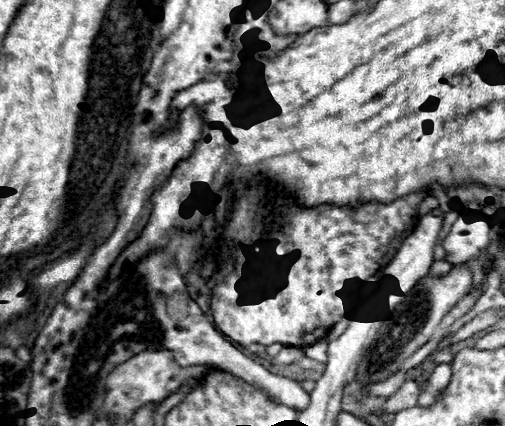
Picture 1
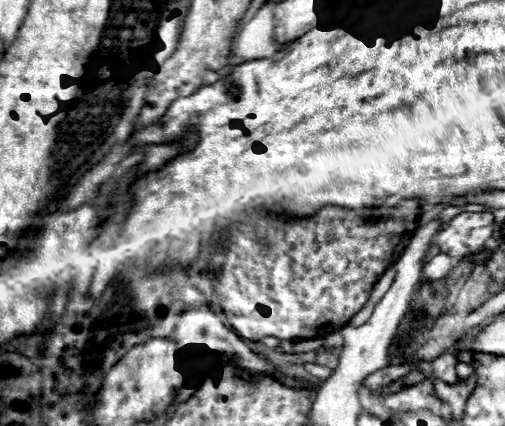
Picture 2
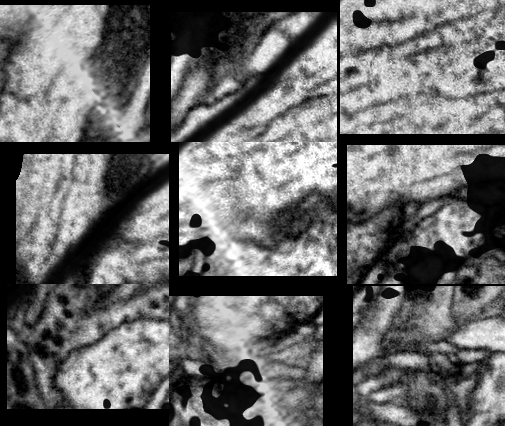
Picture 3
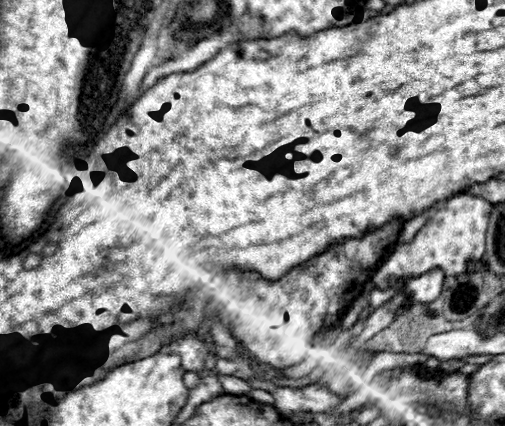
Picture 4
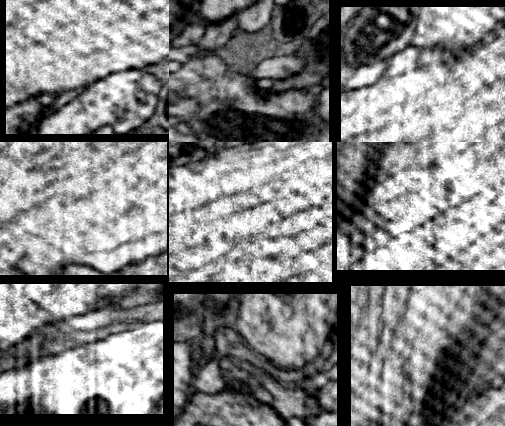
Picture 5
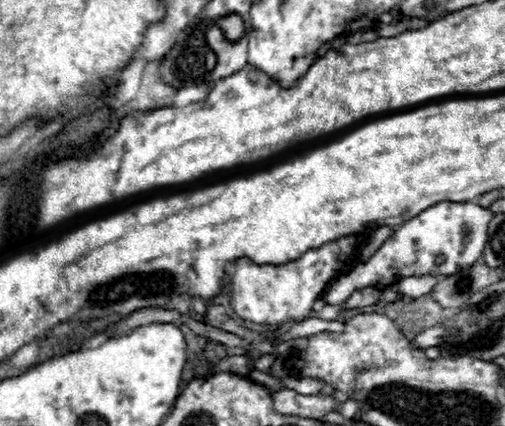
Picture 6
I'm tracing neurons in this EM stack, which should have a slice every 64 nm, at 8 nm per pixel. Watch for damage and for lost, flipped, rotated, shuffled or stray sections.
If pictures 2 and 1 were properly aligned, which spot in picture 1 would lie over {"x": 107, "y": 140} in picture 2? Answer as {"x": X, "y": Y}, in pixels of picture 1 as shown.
{"x": 118, "y": 144}

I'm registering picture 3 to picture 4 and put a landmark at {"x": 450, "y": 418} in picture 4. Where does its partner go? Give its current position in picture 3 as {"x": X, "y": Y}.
{"x": 469, "y": 412}

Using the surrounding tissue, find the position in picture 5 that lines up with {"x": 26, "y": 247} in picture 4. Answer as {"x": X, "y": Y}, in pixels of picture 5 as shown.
{"x": 350, "y": 224}

